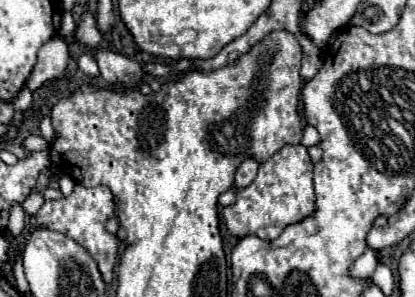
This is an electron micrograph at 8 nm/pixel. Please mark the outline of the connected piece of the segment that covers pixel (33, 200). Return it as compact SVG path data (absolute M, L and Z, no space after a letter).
M32 192L32 194L22 202L24 214L34 216L34 214L40 210L40 206L42 206L42 204L44 204L44 196L42 196L42 192Z

